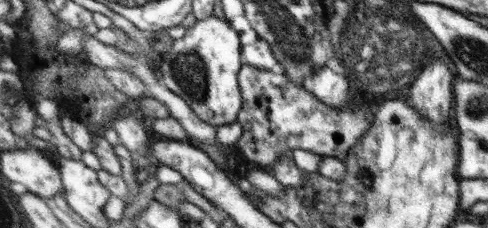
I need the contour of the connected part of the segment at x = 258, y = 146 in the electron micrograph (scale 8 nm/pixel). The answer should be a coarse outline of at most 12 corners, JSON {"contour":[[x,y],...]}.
{"contour":[[245,64],[236,145],[258,167],[293,149],[342,158],[369,103],[329,107]]}

